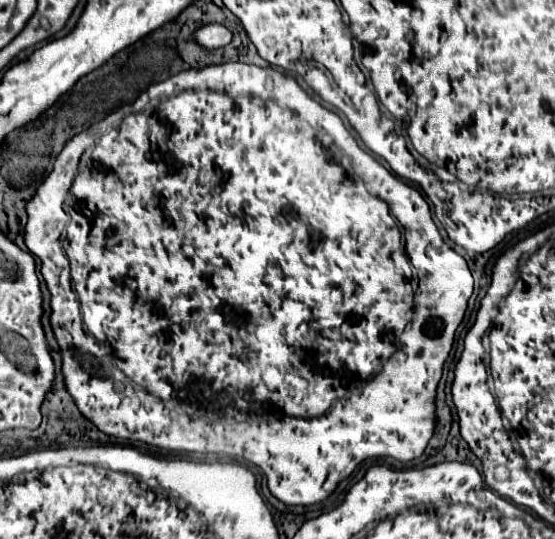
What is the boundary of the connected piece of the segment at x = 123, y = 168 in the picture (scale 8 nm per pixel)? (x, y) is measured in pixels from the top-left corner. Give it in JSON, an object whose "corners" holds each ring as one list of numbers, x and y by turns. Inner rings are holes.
{"corners":[[224,63,224,65,210,65,210,67,204,67,200,71,184,71,184,73,170,77,164,83,150,87,154,93,160,93,160,99,156,99,154,103,146,103,142,109,134,109,130,105,126,105,126,109,120,107,116,113,108,115,104,121,100,121,100,123,92,125,90,129,86,129,84,133,76,135,62,149,62,153,58,155,58,159,54,163,52,173,46,177,46,181,40,185,34,199,26,207,28,209,28,223,24,227,24,241,26,241,28,249,42,259,42,275,46,279,50,293,52,293,52,317,50,317,50,321,52,321,52,329,54,329,54,335,58,339,58,345,60,345,62,359,64,359,62,371,64,371,66,387,68,387,68,393,74,397,80,413,86,419,90,419,106,435,128,439,128,441,142,441,142,443,148,443,148,445,154,445,160,449,168,449,168,451,224,453,230,457,242,457,242,459,262,467,262,471,268,477,268,489,276,499,280,499,282,503,288,503,288,505,312,505,312,503,324,501,336,489,336,485,342,479,346,479,354,471,354,467,358,463,366,461,368,457,394,457,398,461,410,461,410,459,416,459,424,453,428,441,434,435,434,427,436,427,436,387,438,387,438,381,442,377,444,361,448,359,448,353,452,349,454,333,464,319,468,299,474,291,474,279,472,279,472,273,470,273,466,261,442,241,440,231,432,221,430,207,424,201,424,197,414,187,410,187,409,183,400,177,398,178,394,173,390,173,375,157,372,157,368,150,356,143,354,137,356,138,358,133,350,125,348,117,340,109,323,102,314,93,314,90,306,85,306,81,305,89,300,86,297,82,297,74,283,73,285,75,282,75,274,69,280,72,286,71,270,64,267,67,256,67,256,65,244,65,244,63],[186,85,208,85,208,89,186,91],[60,247,64,249,68,261,60,261]]}

